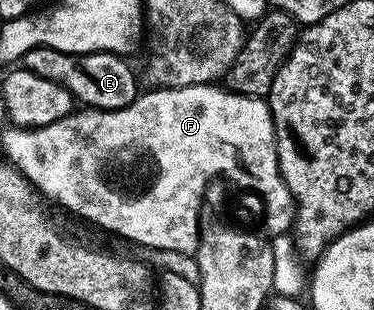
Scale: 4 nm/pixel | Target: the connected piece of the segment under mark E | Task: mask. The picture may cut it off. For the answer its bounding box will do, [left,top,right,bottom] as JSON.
[21,47,141,111]

